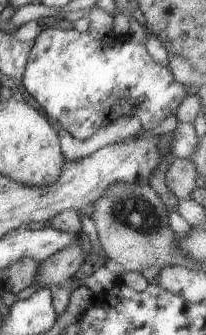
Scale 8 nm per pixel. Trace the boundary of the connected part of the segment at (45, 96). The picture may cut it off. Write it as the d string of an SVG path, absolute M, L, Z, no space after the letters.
M54 27L43 29L35 38L18 86L39 110L50 119L57 120L62 129L79 140L89 140L93 134L97 134L99 128L117 120L119 116L135 116L141 120L144 130L153 130L168 115L175 113L182 100L188 96L187 90L174 78L173 73L151 58L144 44L122 35L97 40L89 33Z

